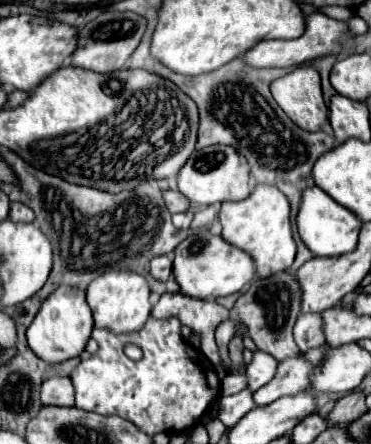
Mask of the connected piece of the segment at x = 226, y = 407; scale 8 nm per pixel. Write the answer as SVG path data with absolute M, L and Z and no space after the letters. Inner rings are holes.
M243 389L237 395L221 397L219 399L219 421L223 421L225 427L235 427L235 423L253 407L257 405L253 401L253 391L249 389Z

